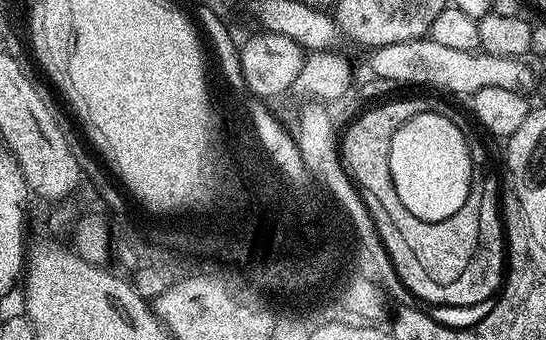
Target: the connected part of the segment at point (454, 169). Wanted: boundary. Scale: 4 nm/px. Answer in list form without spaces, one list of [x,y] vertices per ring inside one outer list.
[[[418,111],[391,138],[391,154],[389,155],[389,176],[393,179],[395,190],[399,194],[399,202],[415,214],[420,220],[446,220],[467,202],[469,189],[473,187],[473,158],[469,155],[469,147],[465,141],[466,133],[462,132],[456,119],[444,116],[441,112]]]

